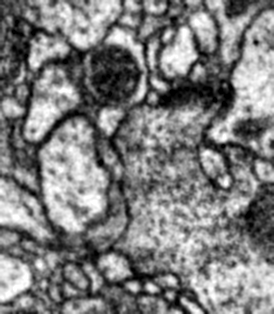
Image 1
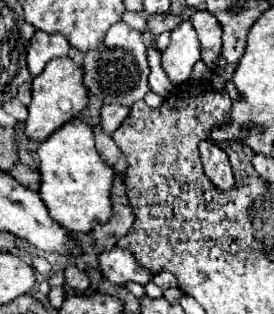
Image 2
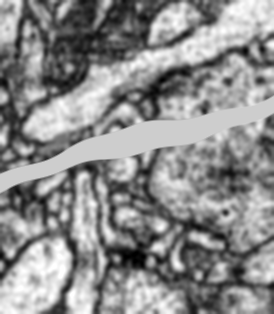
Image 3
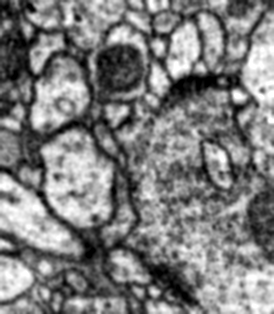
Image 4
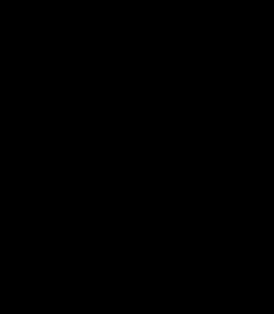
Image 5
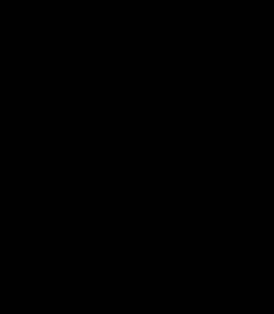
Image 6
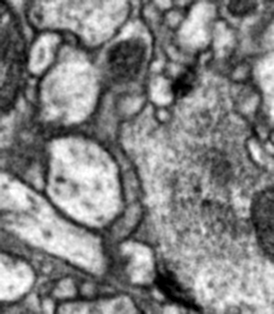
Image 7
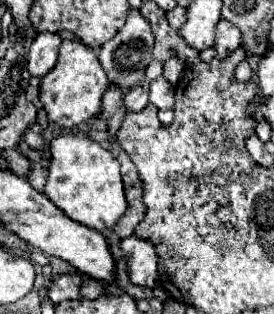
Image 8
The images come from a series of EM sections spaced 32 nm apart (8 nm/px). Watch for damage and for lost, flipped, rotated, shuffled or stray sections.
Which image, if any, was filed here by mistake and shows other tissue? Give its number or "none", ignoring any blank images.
3

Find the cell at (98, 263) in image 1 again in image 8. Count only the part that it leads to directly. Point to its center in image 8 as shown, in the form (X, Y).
(142, 260)

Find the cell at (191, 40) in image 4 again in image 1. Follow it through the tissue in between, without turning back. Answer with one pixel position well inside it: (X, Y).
(175, 59)

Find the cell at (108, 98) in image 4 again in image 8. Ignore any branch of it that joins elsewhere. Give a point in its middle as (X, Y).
(125, 59)

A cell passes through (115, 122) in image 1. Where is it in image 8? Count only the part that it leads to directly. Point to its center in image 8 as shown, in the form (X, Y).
(133, 101)

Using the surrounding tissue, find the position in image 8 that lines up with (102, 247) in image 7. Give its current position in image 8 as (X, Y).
(102, 247)

